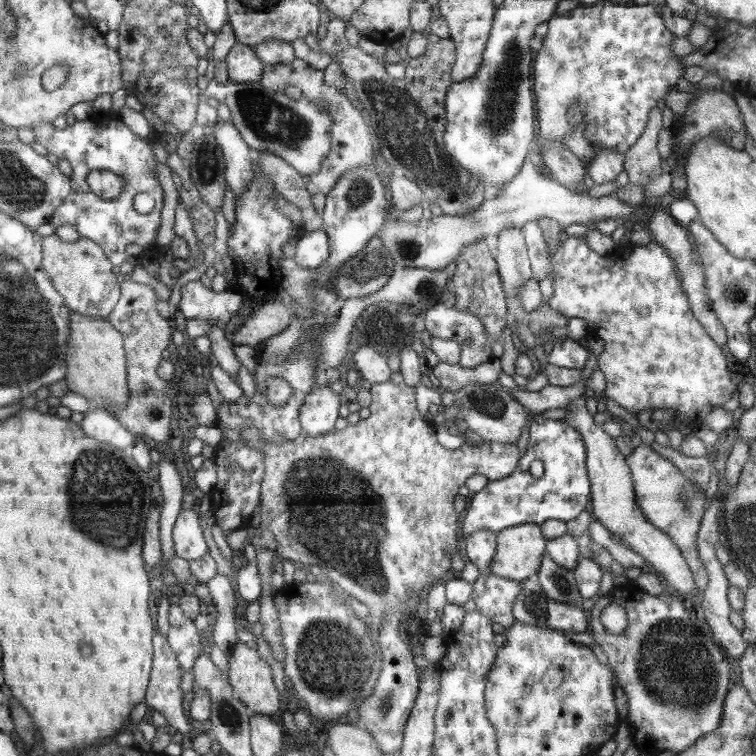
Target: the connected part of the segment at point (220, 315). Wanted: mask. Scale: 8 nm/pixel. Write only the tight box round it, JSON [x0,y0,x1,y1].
[177,281,244,324]

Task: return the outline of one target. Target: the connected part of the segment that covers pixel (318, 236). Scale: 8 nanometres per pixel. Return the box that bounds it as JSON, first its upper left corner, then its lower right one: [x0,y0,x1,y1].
[295,229,329,269]

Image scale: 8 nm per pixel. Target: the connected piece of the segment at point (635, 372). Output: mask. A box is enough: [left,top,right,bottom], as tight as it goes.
[521,222,736,428]

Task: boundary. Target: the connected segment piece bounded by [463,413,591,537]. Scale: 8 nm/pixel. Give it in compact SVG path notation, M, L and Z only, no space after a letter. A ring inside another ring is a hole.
M535 413L530 420L529 433L526 453L520 457L516 470L506 478L489 481L480 492L474 494L464 517L465 537L472 532L479 531L480 528L498 532L526 523L540 525L544 524L546 520L556 519L567 523L574 520L582 510L589 509L591 479L587 473L587 447L584 444L583 436L562 418L553 414L541 415L540 413ZM532 460L542 460L544 473L541 478L536 479L530 474Z

